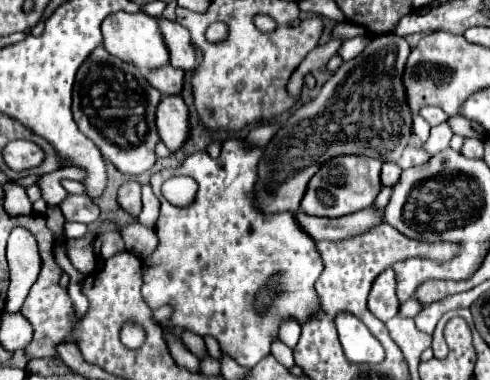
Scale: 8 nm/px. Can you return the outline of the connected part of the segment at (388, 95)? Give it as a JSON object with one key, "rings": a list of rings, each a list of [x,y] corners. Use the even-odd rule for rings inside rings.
{"rings":[[[396,34],[376,36],[360,56],[344,62],[322,86],[320,94],[298,108],[266,146],[258,168],[256,202],[266,212],[298,210],[310,178],[326,160],[346,154],[398,162],[412,136],[412,112],[402,74],[410,46]]]}

